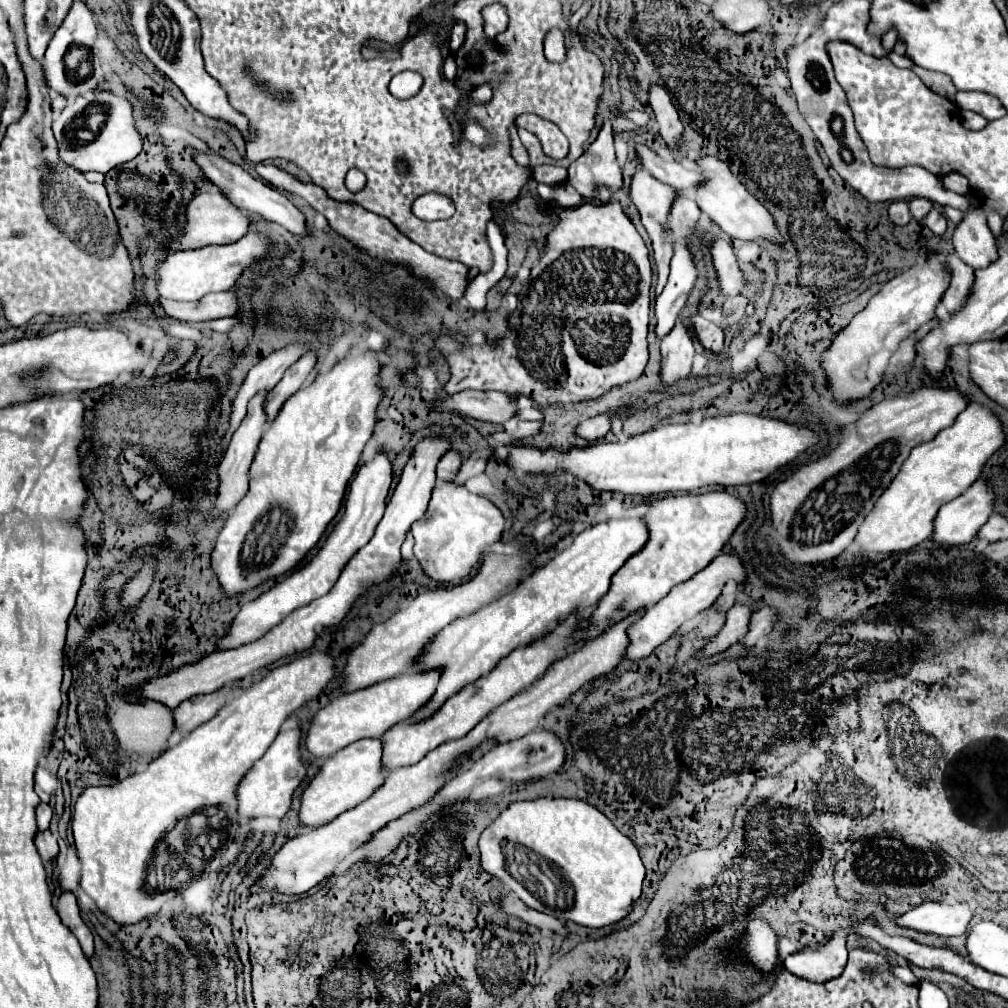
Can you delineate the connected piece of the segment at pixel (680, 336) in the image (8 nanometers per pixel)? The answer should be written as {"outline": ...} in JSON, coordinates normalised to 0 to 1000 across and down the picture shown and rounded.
{"outline":[[[672,316],[668,328],[656,338],[656,368],[654,368],[656,382],[664,384],[684,374],[688,352],[689,352],[688,338],[680,322]]]}

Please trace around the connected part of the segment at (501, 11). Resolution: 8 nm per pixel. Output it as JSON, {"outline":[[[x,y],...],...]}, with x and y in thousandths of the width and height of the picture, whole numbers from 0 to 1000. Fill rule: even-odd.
{"outline":[[[491,3],[480,7],[478,13],[481,19],[480,33],[483,35],[483,39],[487,41],[503,28],[503,12],[501,7]]]}

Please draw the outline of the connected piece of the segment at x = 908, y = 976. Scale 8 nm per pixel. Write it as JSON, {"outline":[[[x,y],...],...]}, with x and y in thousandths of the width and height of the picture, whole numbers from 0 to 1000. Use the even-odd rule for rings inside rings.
{"outline":[[[884,957],[884,959],[882,959],[882,965],[884,965],[886,969],[892,969],[892,971],[898,973],[898,975],[908,975],[908,977],[912,975],[910,969],[906,967],[906,963],[904,963],[900,957]]]}

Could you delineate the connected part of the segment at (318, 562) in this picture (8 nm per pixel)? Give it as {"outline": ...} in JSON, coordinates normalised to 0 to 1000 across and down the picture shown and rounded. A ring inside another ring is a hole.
{"outline":[[[376,447],[372,451],[372,455],[364,461],[360,461],[354,467],[352,475],[348,477],[344,499],[342,499],[342,511],[332,521],[332,527],[324,533],[324,537],[316,545],[316,549],[305,561],[293,564],[287,572],[277,576],[271,584],[267,584],[265,588],[261,588],[253,596],[241,600],[237,610],[231,614],[231,618],[223,626],[223,630],[215,636],[213,646],[233,644],[237,640],[243,640],[243,638],[249,638],[249,636],[257,634],[271,620],[281,616],[281,612],[285,612],[289,606],[293,606],[293,604],[305,600],[307,596],[322,590],[332,580],[338,564],[348,555],[348,551],[370,533],[374,517],[380,513],[380,507],[382,507],[382,495],[384,495],[384,489],[386,489],[386,481],[388,481],[388,457],[382,449]]]}

